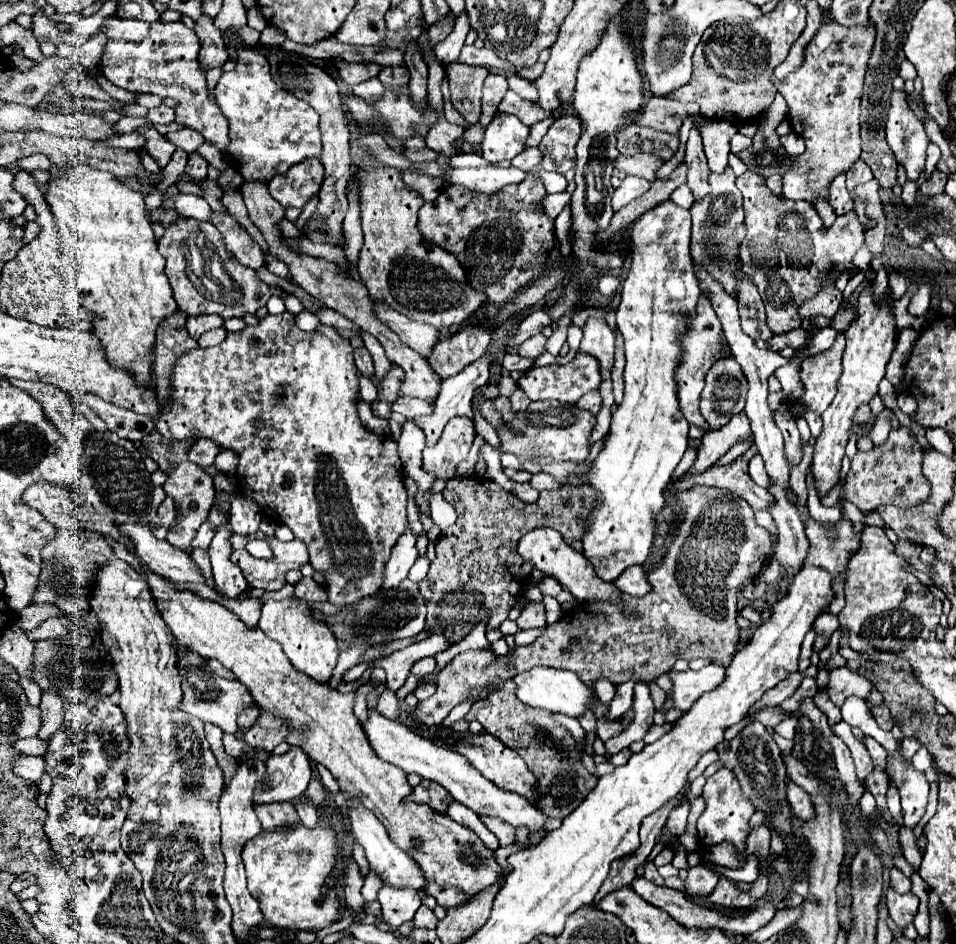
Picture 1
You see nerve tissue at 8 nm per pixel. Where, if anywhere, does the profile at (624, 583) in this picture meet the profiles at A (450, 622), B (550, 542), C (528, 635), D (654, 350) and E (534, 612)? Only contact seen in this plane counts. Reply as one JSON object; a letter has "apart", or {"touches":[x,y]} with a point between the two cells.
{"A":"apart","B":{"touches":[617,587]},"C":"apart","D":{"touches":[625,570]},"E":"apart"}

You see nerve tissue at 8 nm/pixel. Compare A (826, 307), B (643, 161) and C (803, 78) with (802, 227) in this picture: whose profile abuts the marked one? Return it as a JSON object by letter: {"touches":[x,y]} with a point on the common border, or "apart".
{"A":{"touches":[809,297]},"B":"apart","C":{"touches":[796,200]}}

